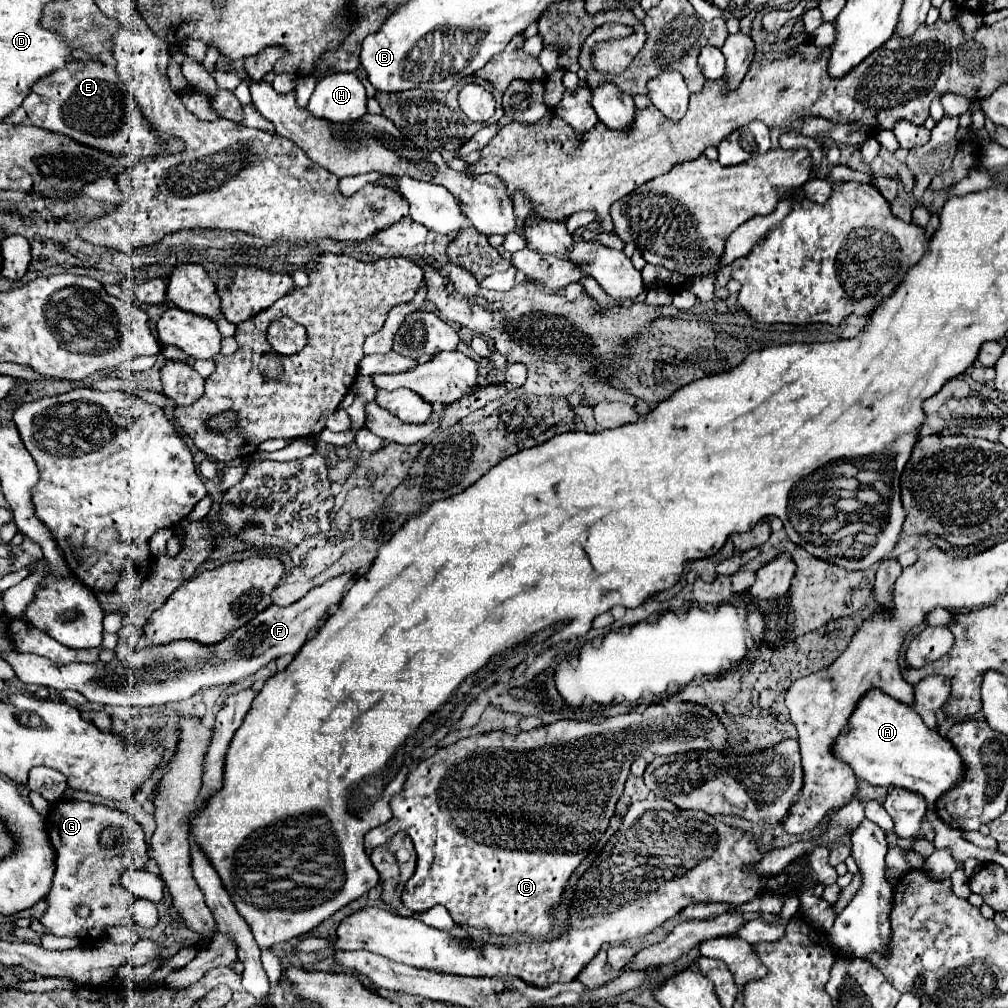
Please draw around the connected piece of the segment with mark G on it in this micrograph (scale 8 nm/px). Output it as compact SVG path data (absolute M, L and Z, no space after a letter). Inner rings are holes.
M57 801L45 819L45 829L49 835L49 841L55 849L55 879L53 879L53 887L49 891L47 903L49 909L45 911L45 915L41 917L41 923L57 937L67 937L67 935L77 935L83 943L91 937L91 935L103 935L105 927L111 925L131 925L131 905L139 899L133 893L129 893L123 883L121 883L121 875L127 869L145 869L147 861L149 861L149 843L145 839L143 827L133 821L127 813L117 811L117 809L109 809L105 805L93 805L93 803L79 803L79 801ZM105 827L119 827L121 835L123 835L123 843L119 843L113 849L103 849L99 847L99 835ZM77 905L89 905L91 907L91 915L81 919L75 913Z

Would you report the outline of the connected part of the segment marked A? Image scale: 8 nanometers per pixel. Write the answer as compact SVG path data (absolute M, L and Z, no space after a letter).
M869 691L853 711L847 729L837 737L835 755L853 767L859 779L871 785L903 787L925 797L933 805L943 793L953 789L965 773L965 763L949 739L929 729L913 707L895 701L893 697Z

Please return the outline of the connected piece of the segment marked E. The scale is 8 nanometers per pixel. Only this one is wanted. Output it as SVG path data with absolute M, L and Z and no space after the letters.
M73 59L67 67L39 79L21 107L27 111L31 125L53 133L63 133L81 145L91 145L109 155L141 159L159 153L177 153L183 149L183 143L177 139L161 145L157 133L151 125L147 125L137 105L119 105L121 91L127 91L127 87L119 79L115 67L99 61Z

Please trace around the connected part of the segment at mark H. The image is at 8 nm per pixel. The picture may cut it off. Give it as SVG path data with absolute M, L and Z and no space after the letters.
M331 73L317 83L309 111L331 123L359 121L367 113L365 87L355 73Z

